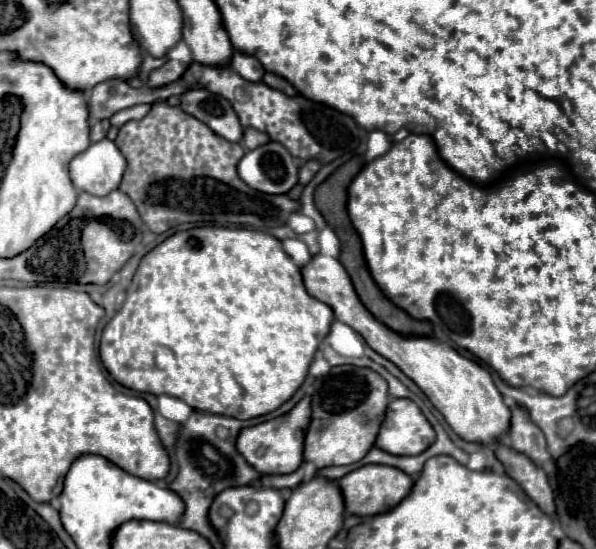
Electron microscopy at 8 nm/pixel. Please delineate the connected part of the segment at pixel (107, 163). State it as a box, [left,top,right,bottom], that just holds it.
[71,139,125,195]

